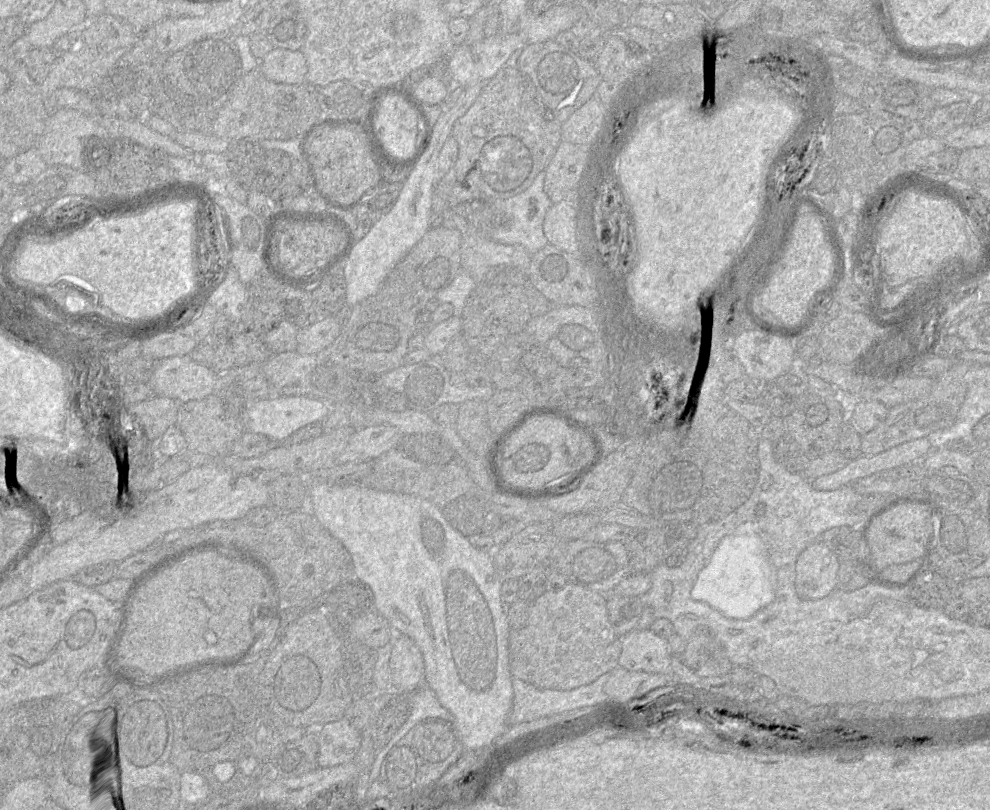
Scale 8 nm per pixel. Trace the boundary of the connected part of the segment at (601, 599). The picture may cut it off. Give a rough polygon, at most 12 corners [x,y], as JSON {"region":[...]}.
{"region":[[577,583],[530,604],[510,671],[571,690],[618,667],[607,596]]}

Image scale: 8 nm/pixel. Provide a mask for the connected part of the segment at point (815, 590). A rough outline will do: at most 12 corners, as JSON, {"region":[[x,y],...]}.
{"region":[[821,540],[796,562],[795,588],[820,599],[838,586],[840,560]]}

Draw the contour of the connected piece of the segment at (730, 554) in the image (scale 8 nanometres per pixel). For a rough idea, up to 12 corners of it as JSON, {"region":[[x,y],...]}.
{"region":[[758,534],[728,535],[691,598],[729,618],[774,600]]}

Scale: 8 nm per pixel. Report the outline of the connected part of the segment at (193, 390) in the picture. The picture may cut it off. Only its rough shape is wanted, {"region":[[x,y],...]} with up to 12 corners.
{"region":[[189,355],[156,361],[154,395],[178,403],[214,394],[217,373]]}

